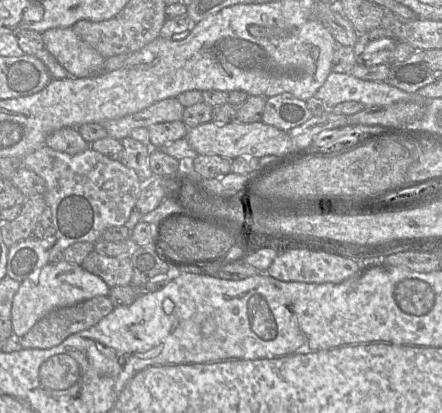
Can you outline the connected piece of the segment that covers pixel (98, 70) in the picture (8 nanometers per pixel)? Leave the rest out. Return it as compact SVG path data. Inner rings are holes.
M72 27L51 28L41 33L45 50L73 77L87 78L102 74L105 58L81 40Z

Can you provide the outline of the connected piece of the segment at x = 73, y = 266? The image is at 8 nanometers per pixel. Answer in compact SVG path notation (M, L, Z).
M65 260L48 263L36 276L20 283L11 306L10 321L13 333L21 337L51 311L73 306L97 296L107 296L108 293L109 287L106 282L85 270L81 265Z

